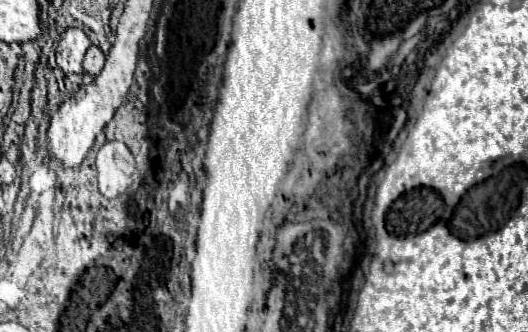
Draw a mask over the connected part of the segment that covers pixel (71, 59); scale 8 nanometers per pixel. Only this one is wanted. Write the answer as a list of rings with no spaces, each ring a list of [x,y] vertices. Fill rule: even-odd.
[[[69,28],[57,46],[57,64],[63,72],[83,74],[83,56],[91,40],[79,28]]]

